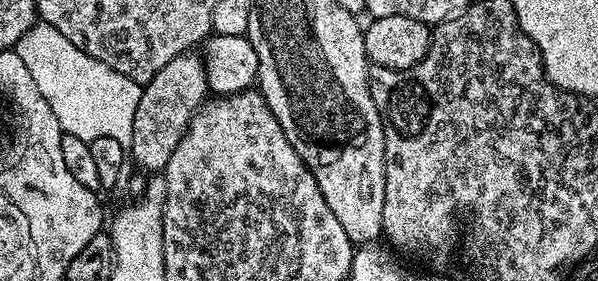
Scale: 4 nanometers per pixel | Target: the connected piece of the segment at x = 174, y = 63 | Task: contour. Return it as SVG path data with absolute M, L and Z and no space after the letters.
M188 52L175 57L142 87L138 109L135 110L129 154L136 167L146 173L164 171L194 114L208 97L208 69L202 57L195 55Z

